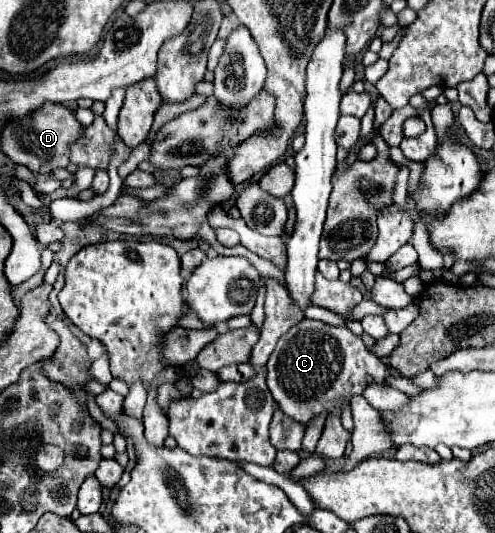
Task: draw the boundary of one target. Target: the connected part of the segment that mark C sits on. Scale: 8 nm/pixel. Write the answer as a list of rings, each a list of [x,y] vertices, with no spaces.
[[[303,319],[301,323],[291,327],[289,333],[279,339],[275,353],[271,353],[267,361],[267,387],[273,399],[285,415],[305,425],[321,411],[331,413],[335,407],[345,407],[353,395],[361,395],[369,383],[383,383],[387,375],[391,375],[387,365],[363,345],[361,337],[353,335],[345,325],[331,327],[313,319]]]

